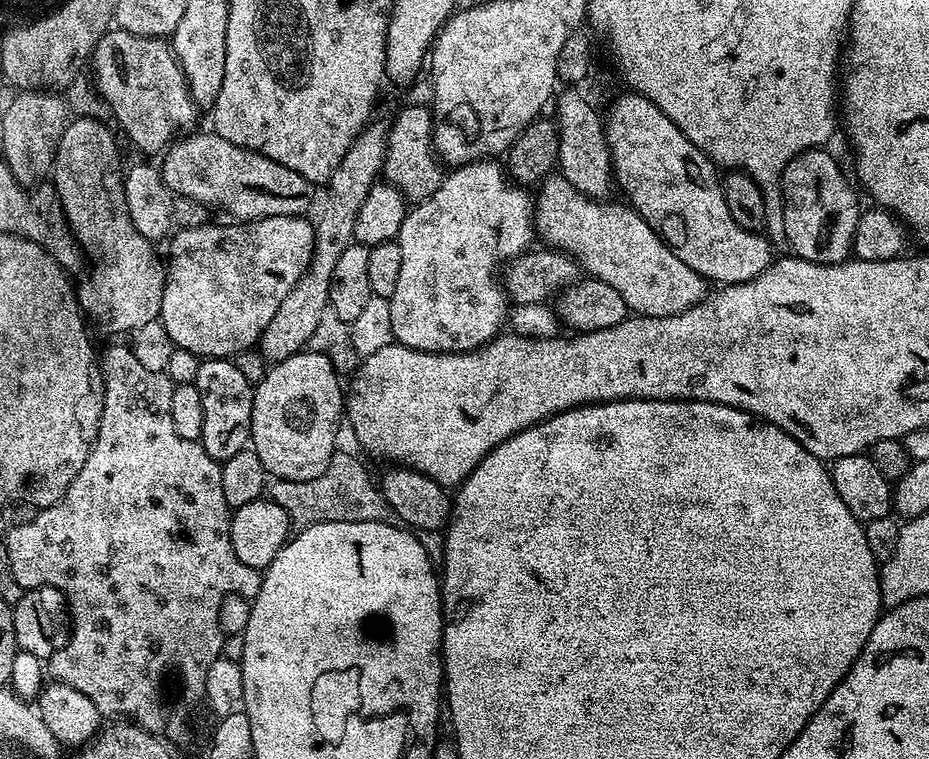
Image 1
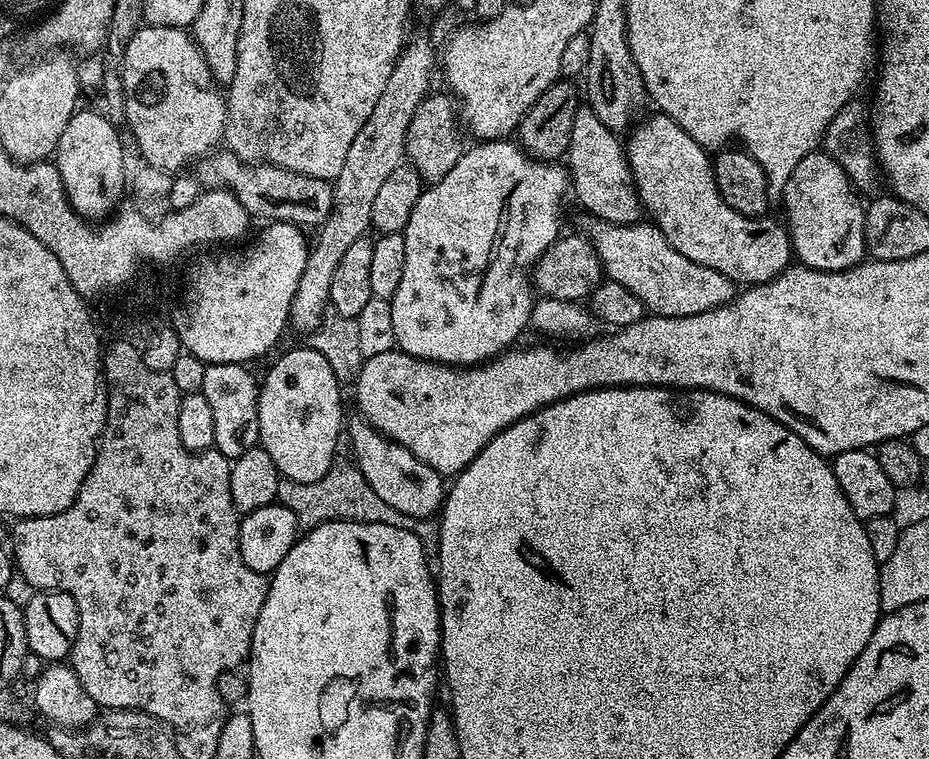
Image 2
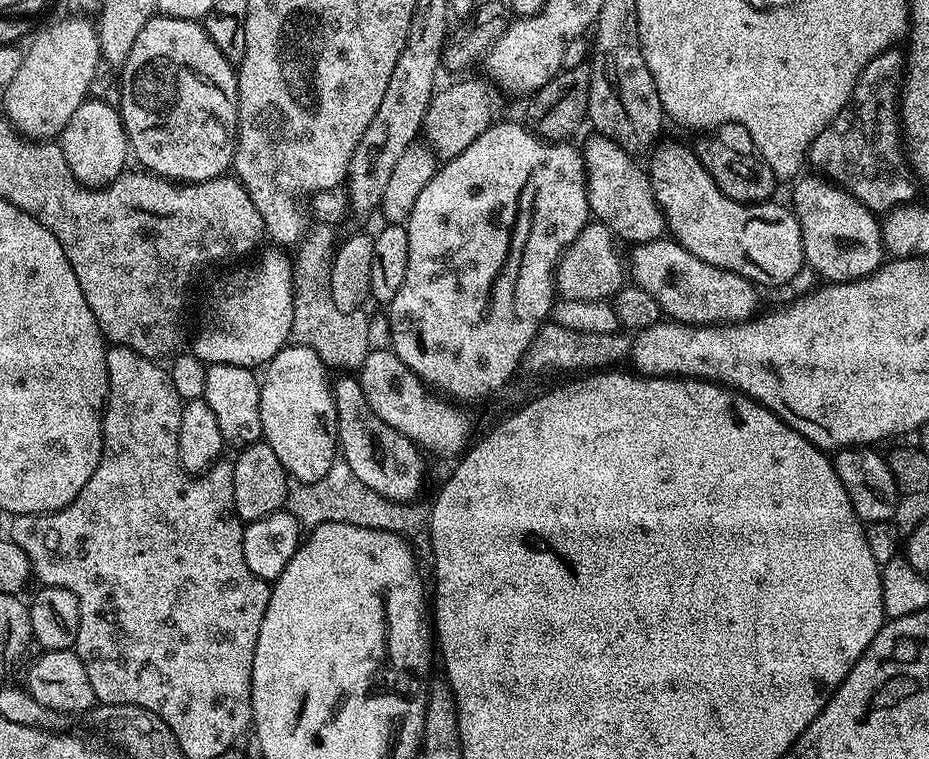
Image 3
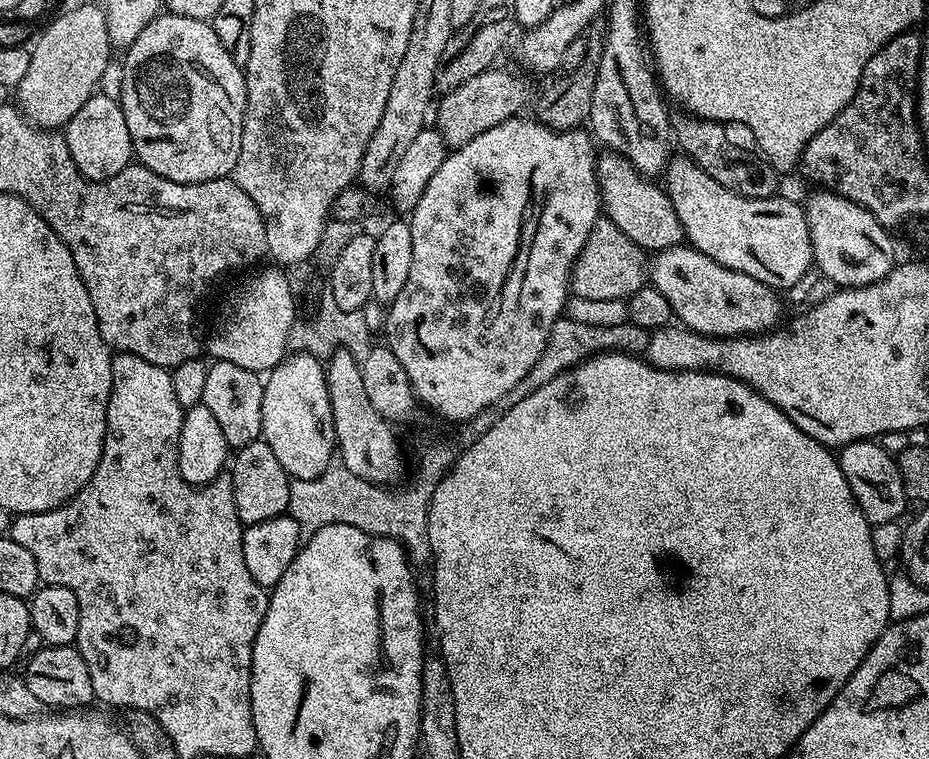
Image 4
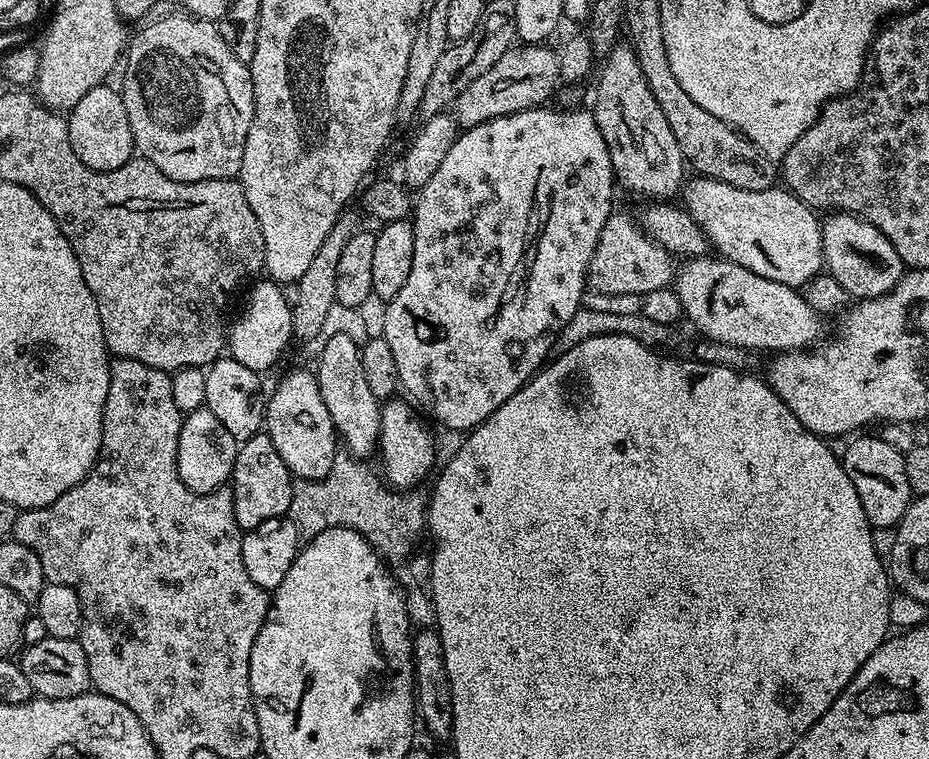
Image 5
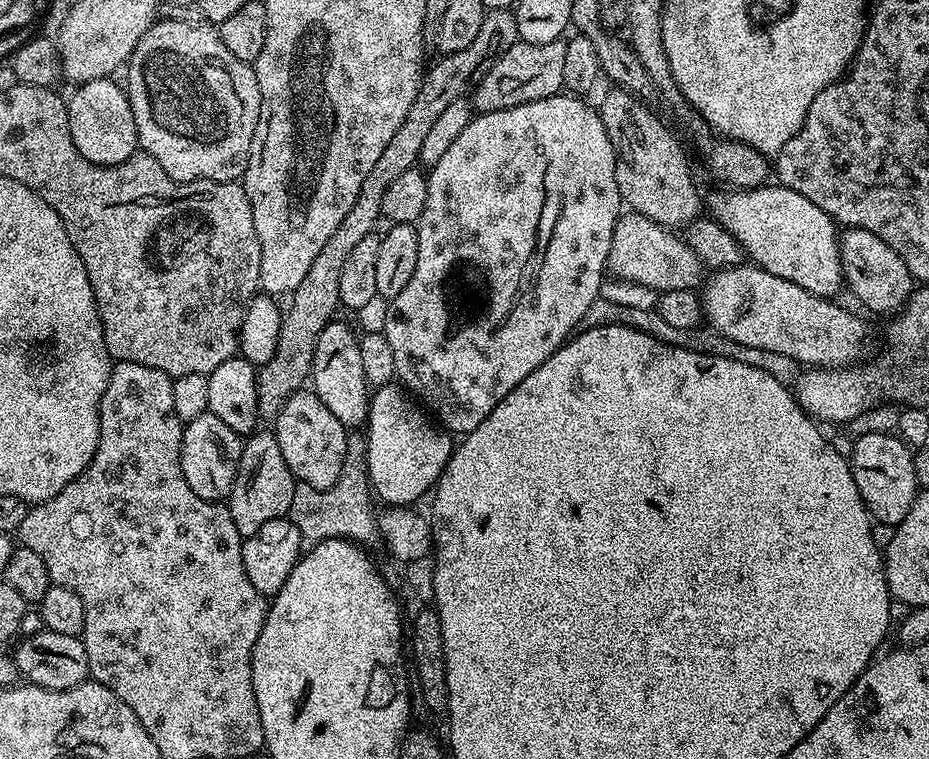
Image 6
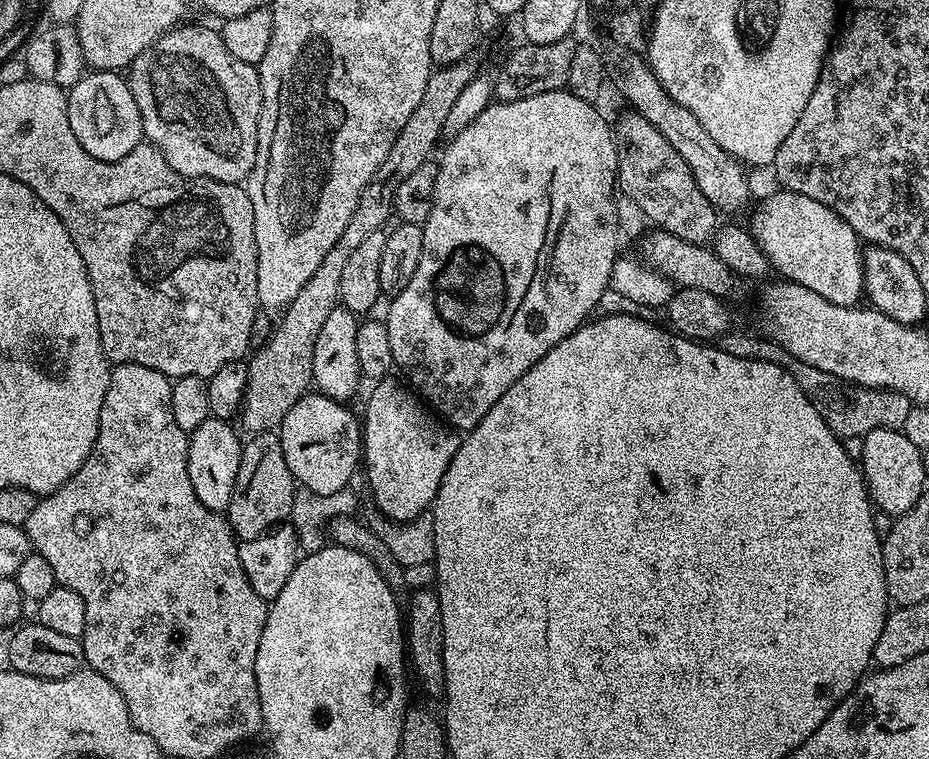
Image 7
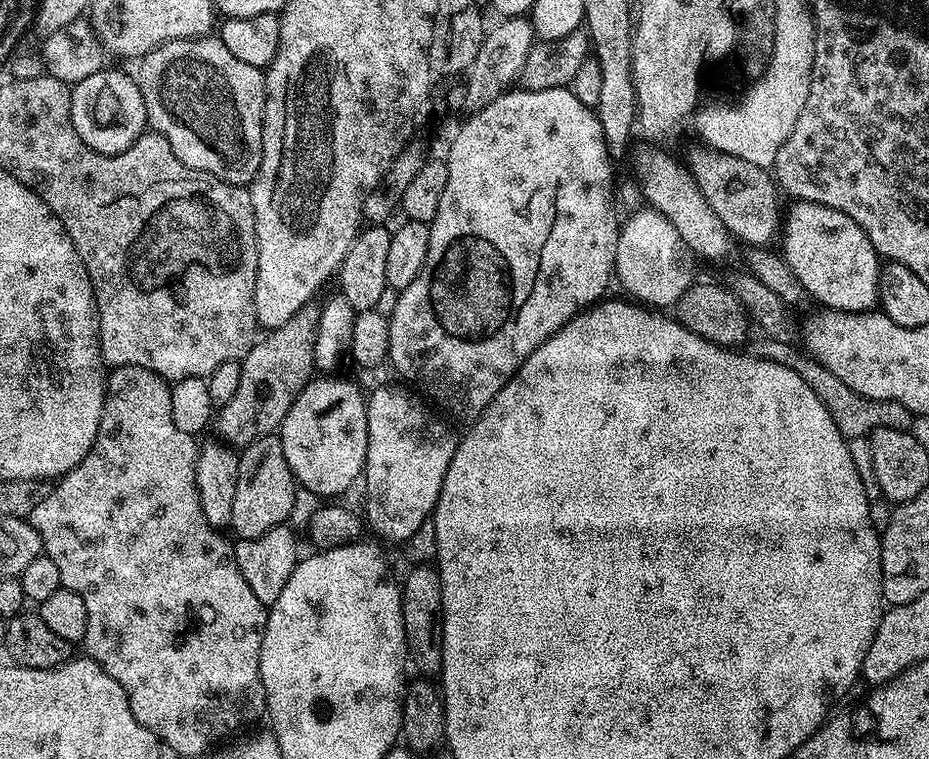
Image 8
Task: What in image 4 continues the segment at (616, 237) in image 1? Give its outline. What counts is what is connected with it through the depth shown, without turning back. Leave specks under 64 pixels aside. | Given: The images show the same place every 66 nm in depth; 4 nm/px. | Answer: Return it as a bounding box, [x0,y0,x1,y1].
[650,248,780,336]

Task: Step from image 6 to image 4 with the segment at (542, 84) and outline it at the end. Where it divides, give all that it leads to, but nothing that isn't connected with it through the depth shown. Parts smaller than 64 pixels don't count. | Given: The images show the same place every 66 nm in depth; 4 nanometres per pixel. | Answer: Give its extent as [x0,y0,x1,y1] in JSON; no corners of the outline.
[434,66,533,149]

